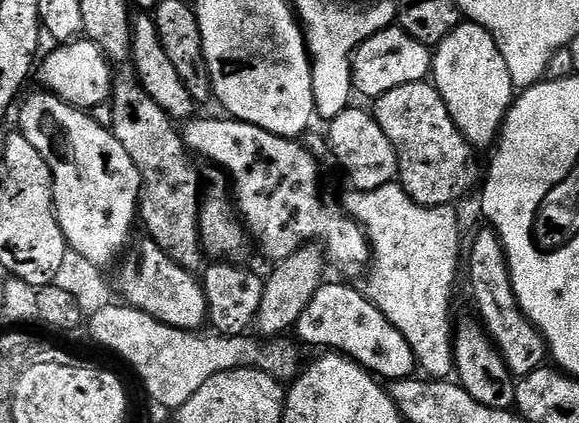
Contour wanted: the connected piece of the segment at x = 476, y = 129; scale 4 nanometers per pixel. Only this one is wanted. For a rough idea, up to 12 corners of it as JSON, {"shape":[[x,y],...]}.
{"shape":[[458,24],[432,83],[471,146],[499,140],[516,86],[489,31]]}

